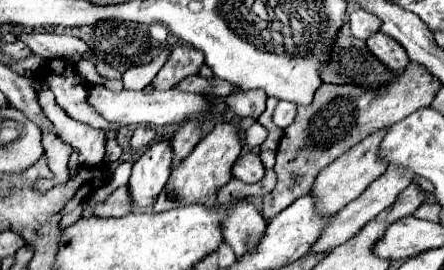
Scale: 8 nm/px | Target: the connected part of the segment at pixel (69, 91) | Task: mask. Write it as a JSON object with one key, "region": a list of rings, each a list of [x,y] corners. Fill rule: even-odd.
{"region":[[[55,61],[55,69],[43,71],[43,77],[49,79],[49,89],[55,96],[57,105],[69,117],[101,131],[107,131],[107,129],[119,131],[117,125],[107,123],[87,105],[87,83],[75,73],[73,65],[69,65],[67,61]],[[63,65],[65,65],[65,71],[63,71]],[[59,73],[63,73],[63,76],[59,76]]]}

